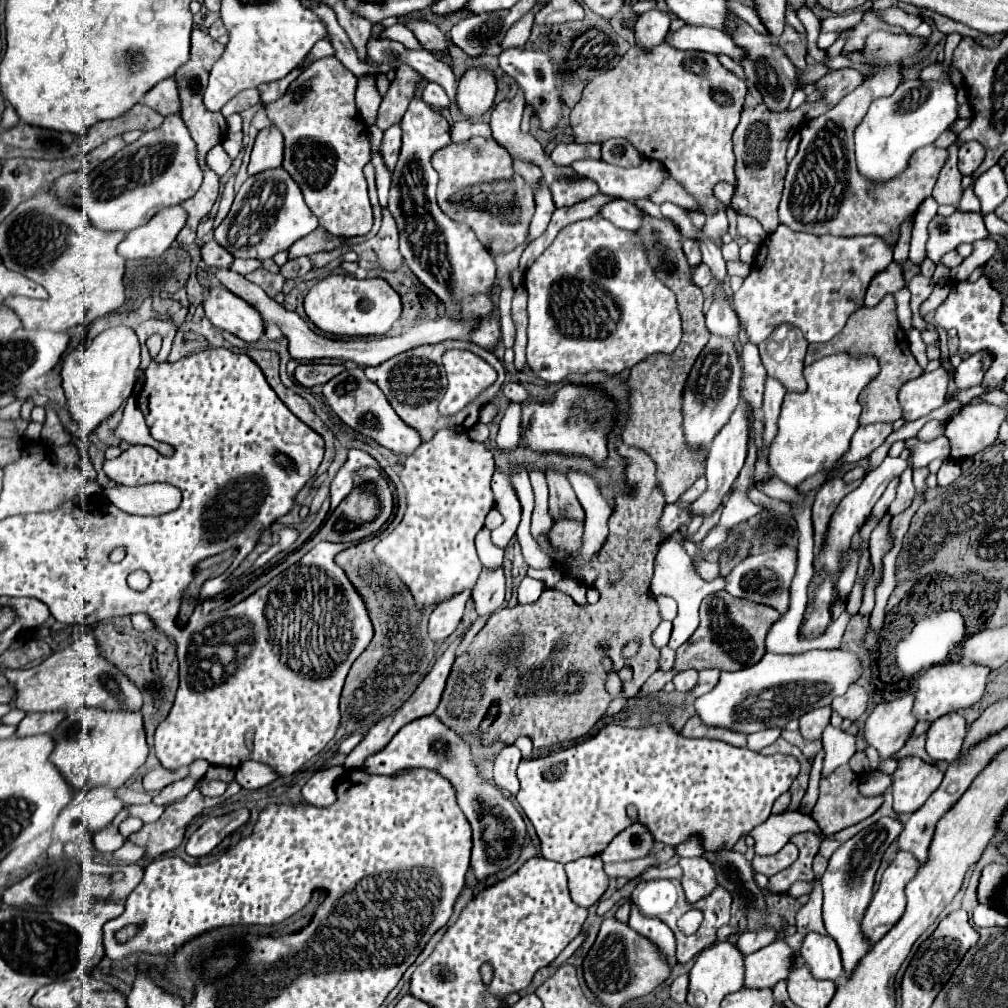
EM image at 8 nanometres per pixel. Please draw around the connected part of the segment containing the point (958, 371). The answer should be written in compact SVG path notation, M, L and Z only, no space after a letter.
M977 352L977 354L967 356L955 368L955 386L959 390L967 390L971 386L977 386L983 380L987 364L989 364L989 356L985 352Z

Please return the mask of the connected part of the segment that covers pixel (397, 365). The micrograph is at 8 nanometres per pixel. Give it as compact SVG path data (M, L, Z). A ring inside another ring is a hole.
M449 340L449 342L439 342L439 344L425 344L425 346L417 346L413 350L405 350L403 354L397 354L397 358L391 358L389 362L383 362L381 366L367 366L365 368L365 376L373 382L377 382L377 386L385 392L389 404L393 406L393 410L409 424L413 426L415 430L419 430L423 442L431 440L435 436L435 432L439 432L441 428L449 428L449 430L455 430L455 432L461 432L461 430L471 430L477 422L479 422L479 416L481 416L481 408L495 402L499 390L503 388L505 382L506 370L503 362L491 352L491 350L485 350L469 340ZM471 344L471 352L485 358L495 370L497 370L497 382L487 388L481 396L471 404L471 412L459 412L459 414L453 414L453 416L441 416L437 412L437 404L439 400L443 398L443 392L445 392L445 372L443 372L443 364L441 364L441 354L445 352L445 348L457 348L457 346L469 346Z

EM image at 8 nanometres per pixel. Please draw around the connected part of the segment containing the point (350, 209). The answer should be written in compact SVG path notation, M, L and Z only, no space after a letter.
M329 56L309 64L277 102L265 106L269 120L285 138L283 168L301 188L319 224L333 236L359 236L373 226L363 176L363 166L371 160L369 136L365 124L359 122L355 88L357 78L337 58Z

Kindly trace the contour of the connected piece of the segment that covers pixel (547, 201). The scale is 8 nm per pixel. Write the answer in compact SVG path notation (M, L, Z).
M543 178L535 184L533 190L535 190L533 194L535 194L537 212L535 212L533 220L531 220L531 230L529 230L529 238L527 240L535 240L537 236L541 236L545 232L545 228L547 228L547 224L551 220L551 214L555 210L553 200L551 200L551 192L549 192L549 184Z

